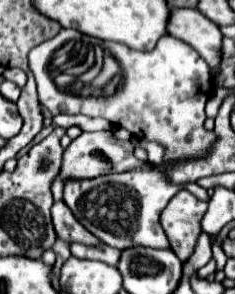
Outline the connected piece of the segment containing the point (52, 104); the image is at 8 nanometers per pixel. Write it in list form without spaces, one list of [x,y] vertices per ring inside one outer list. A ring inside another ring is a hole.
[[[60,30],[54,38],[38,44],[28,54],[28,66],[36,78],[40,104],[48,108],[54,116],[56,114],[86,114],[86,116],[100,116],[112,122],[114,126],[126,128],[132,136],[158,142],[164,148],[164,164],[172,166],[174,162],[186,162],[204,158],[206,152],[212,150],[216,142],[216,134],[204,128],[204,104],[212,92],[212,78],[210,68],[202,60],[202,56],[190,48],[186,42],[176,40],[172,36],[162,36],[154,50],[138,52],[118,42],[102,42],[92,40],[78,30]],[[68,42],[92,42],[106,48],[120,66],[122,84],[116,88],[112,96],[80,96],[64,92],[56,86],[50,62],[54,54]]]

